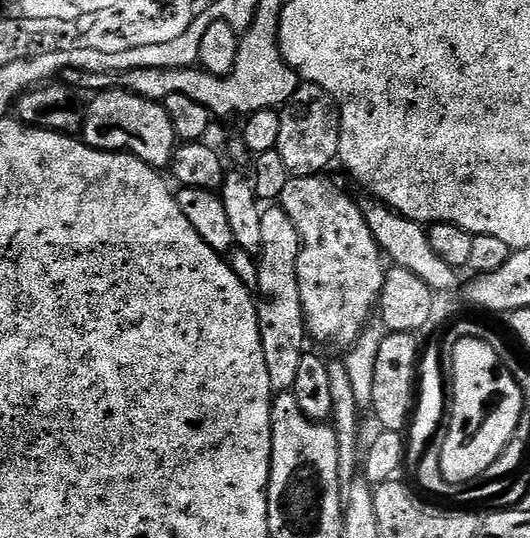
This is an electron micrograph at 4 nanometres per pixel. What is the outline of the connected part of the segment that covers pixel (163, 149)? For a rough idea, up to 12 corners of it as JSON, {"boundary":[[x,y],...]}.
{"boundary":[[121,86],[97,93],[84,139],[153,168],[173,161],[172,118]]}

